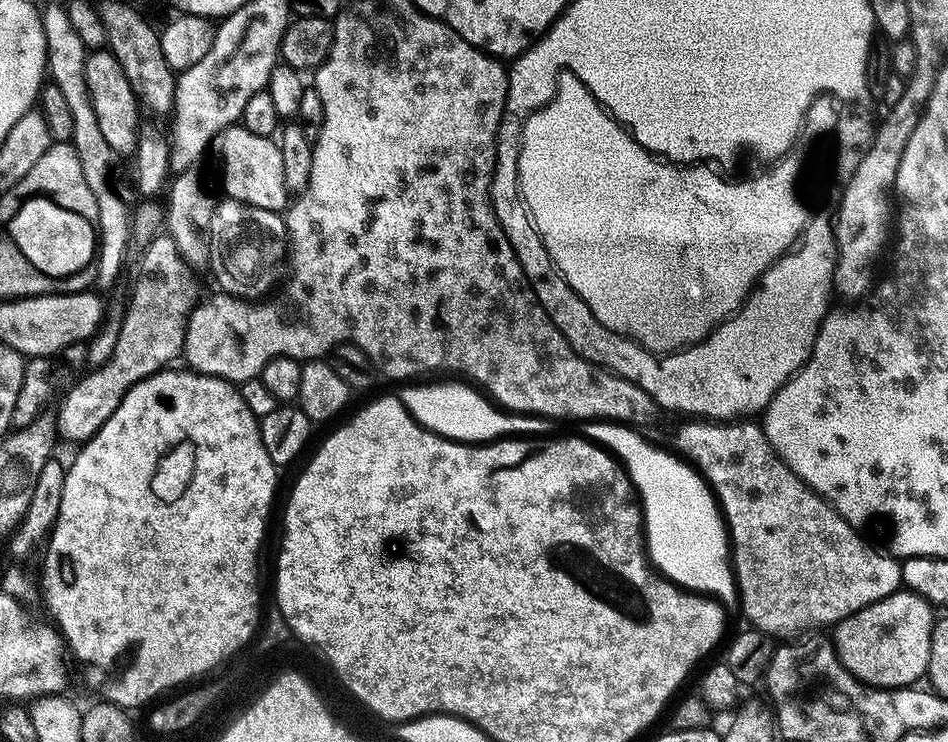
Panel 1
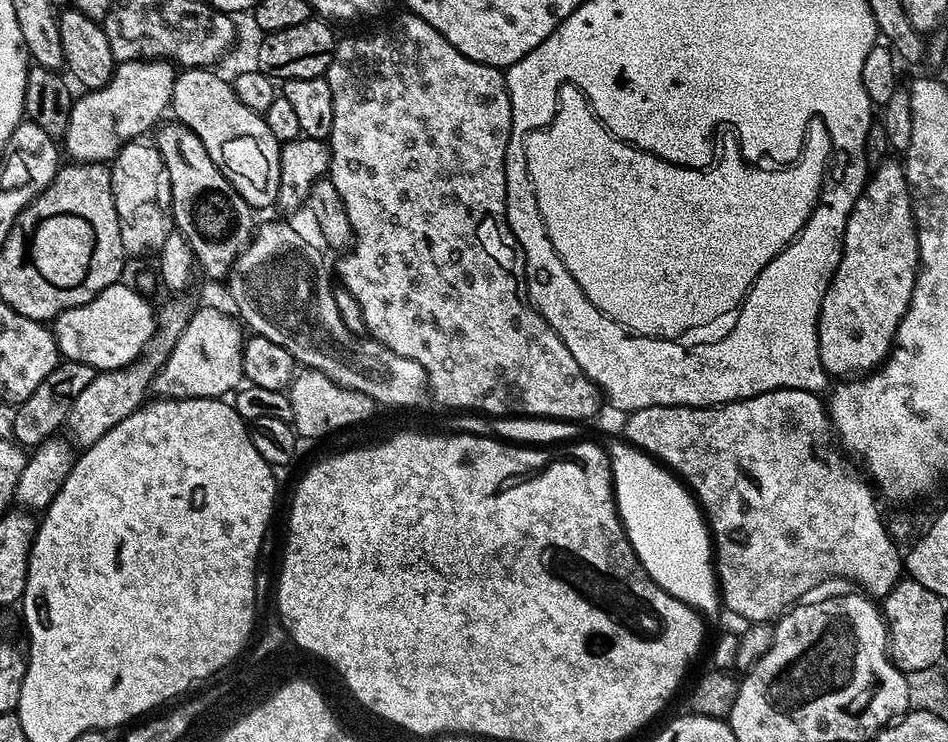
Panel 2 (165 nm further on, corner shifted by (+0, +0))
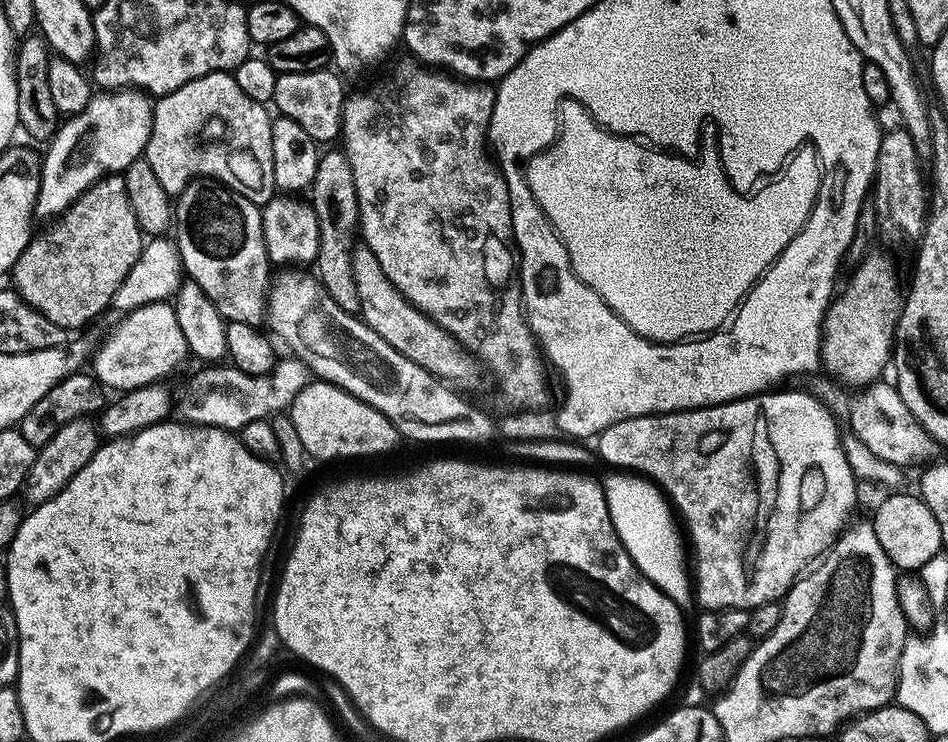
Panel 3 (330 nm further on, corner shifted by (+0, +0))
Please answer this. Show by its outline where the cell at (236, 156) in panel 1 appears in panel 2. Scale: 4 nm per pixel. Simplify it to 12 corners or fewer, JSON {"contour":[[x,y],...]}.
{"contour":[[181,71],[170,112],[253,210],[279,198],[281,141],[231,83]]}

